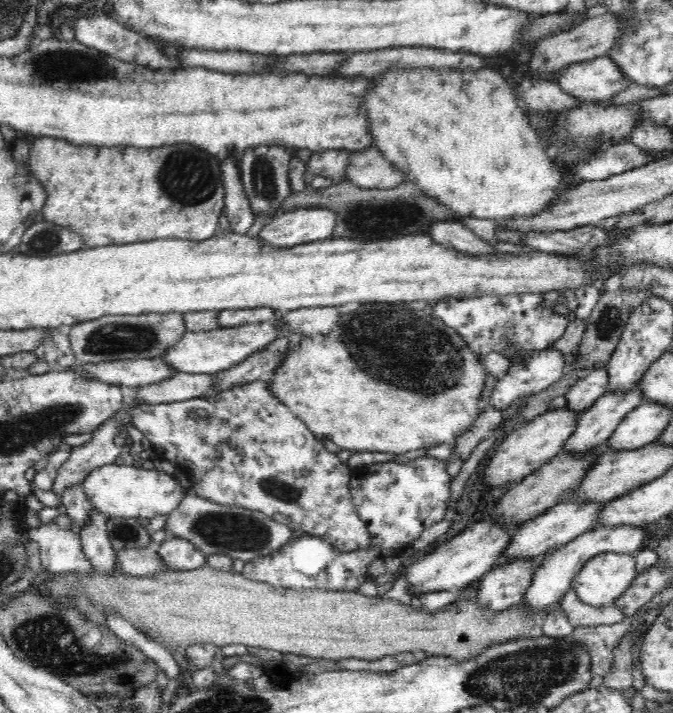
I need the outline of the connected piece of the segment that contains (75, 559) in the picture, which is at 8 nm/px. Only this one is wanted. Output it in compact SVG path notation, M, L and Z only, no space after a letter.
M55 519L39 528L26 528L29 538L40 545L42 564L52 574L92 572L93 566L84 554L78 533L60 526Z

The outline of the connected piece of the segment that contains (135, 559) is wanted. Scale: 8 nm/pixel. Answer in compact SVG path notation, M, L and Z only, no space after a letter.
M151 543L142 548L120 548L116 553L118 570L132 576L140 577L146 574L166 571L166 564L158 557L159 544Z

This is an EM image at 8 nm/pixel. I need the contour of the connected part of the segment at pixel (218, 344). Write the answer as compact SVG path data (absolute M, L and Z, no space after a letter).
M274 321L260 322L234 328L219 328L210 332L186 332L184 338L178 342L178 346L170 348L163 358L180 372L189 374L210 374L214 376L222 370L228 370L232 366L239 364L250 358L252 354L262 352L266 346L274 344L276 340L282 338L279 326Z

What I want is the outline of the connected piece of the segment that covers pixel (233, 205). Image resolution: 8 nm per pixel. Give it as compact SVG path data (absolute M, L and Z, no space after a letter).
M233 157L221 162L225 184L225 211L229 228L233 233L246 235L255 222L255 214L246 197L240 171Z

